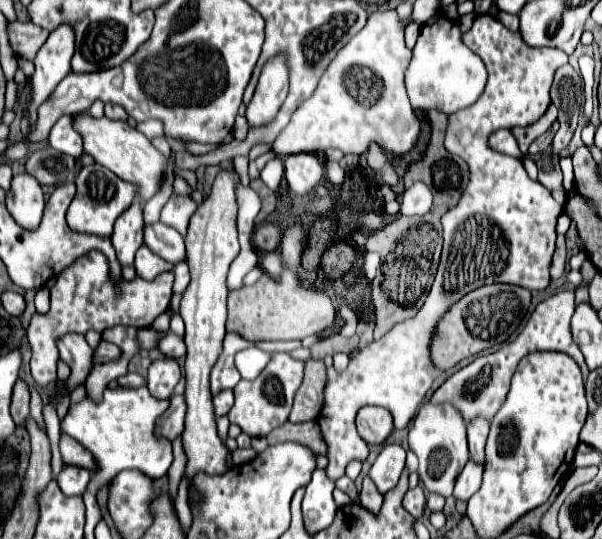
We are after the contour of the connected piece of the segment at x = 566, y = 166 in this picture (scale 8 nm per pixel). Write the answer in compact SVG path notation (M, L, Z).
M562 157L561 160L561 169L563 173L563 187L566 189L566 193L570 193L573 190L574 185L574 172L572 161L570 157Z

